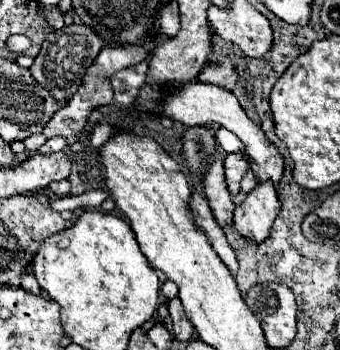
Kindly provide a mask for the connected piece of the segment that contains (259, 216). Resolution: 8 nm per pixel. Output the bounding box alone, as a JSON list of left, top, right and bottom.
[234,181,280,243]

